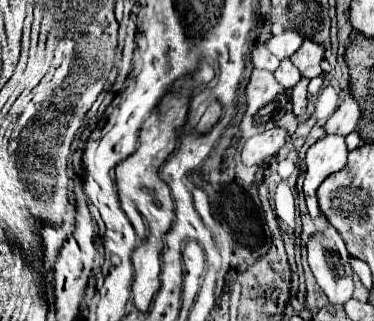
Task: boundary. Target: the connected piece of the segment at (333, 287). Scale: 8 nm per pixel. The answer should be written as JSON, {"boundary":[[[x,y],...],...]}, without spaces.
{"boundary":[[[330,225],[326,231],[316,231],[308,241],[308,265],[316,283],[326,293],[332,305],[344,305],[354,291],[350,253],[340,233]]]}

